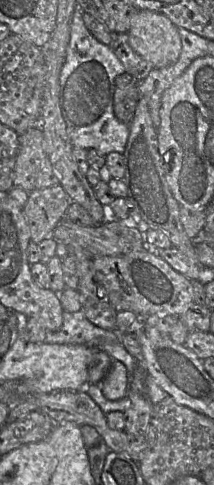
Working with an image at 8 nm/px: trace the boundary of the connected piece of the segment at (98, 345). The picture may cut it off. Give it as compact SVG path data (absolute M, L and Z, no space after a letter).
M82 310L75 313L64 311L63 324L56 332L47 331L45 343L82 344L106 352L113 359L124 364L129 382L135 370L142 369L138 361L123 346L116 330L106 330L92 324Z

